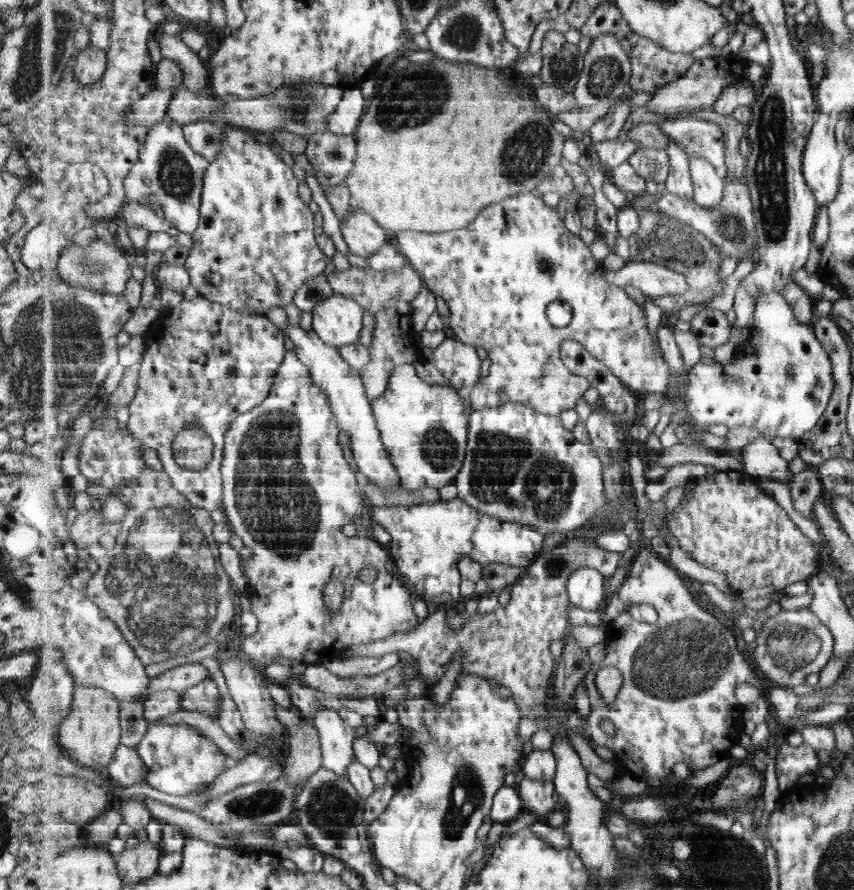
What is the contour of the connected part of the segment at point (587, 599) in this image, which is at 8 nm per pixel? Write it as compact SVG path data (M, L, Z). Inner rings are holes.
M591 567L578 568L571 573L568 594L573 605L584 610L599 610L608 598L604 574Z

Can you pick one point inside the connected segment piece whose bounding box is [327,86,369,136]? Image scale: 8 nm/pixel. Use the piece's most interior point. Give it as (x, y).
(345, 120)

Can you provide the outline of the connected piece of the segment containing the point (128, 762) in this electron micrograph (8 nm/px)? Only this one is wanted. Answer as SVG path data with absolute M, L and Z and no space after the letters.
M119 746L110 763L107 774L119 784L129 787L131 784L147 780L147 766L136 752L136 748Z

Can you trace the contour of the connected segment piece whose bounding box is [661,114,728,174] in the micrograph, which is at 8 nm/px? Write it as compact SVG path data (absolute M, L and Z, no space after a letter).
M698 114L686 117L675 115L662 122L661 129L683 147L689 158L703 157L711 161L720 174L728 168L725 133L720 124L701 119Z

